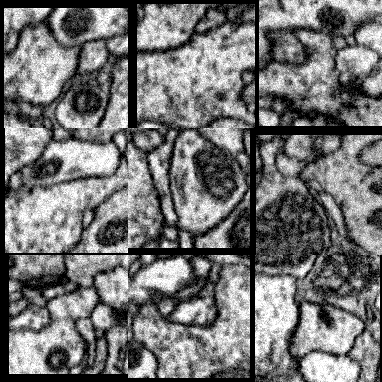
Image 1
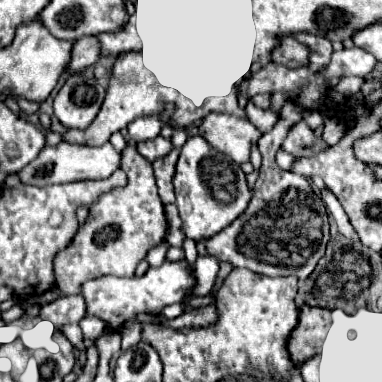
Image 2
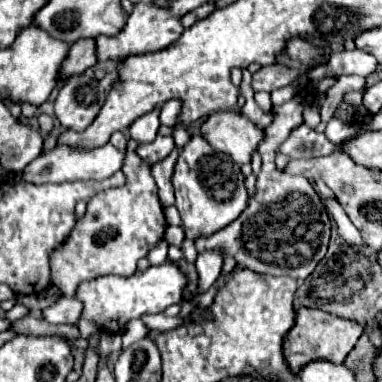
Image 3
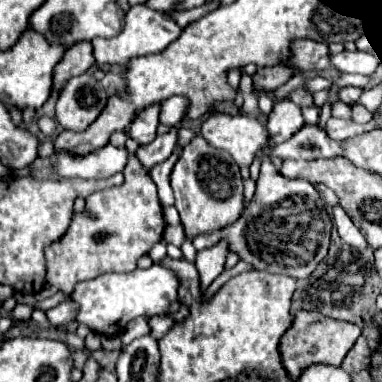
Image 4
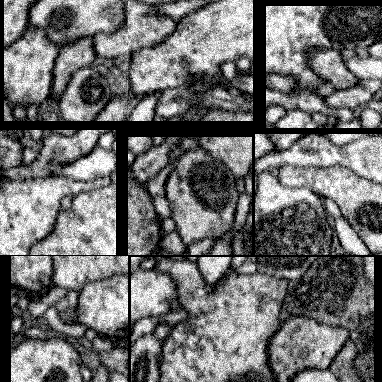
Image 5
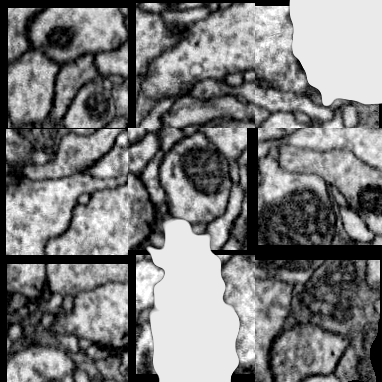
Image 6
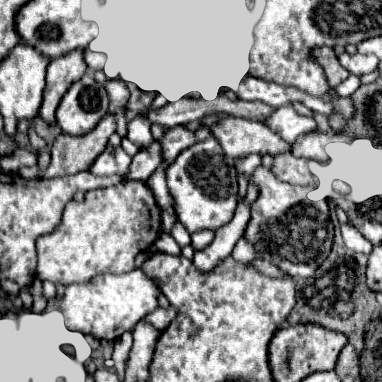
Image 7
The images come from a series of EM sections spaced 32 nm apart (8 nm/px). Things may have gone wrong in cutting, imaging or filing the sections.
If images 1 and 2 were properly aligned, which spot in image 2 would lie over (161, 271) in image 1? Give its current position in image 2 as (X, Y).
(166, 275)

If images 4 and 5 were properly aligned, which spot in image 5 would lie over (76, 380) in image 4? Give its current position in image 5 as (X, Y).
(86, 381)

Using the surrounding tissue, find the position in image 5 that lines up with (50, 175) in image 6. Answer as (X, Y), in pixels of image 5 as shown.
(32, 176)

